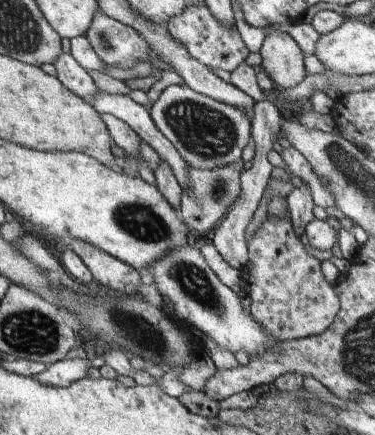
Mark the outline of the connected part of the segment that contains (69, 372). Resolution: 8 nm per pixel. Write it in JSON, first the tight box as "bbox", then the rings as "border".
{"bbox":[33,358,94,387],"border":[[[87,358],[66,359],[65,361],[57,361],[50,364],[43,373],[35,375],[33,379],[47,385],[55,385],[57,387],[65,387],[71,385],[74,381],[89,376],[88,370],[94,367],[94,363]]]}

